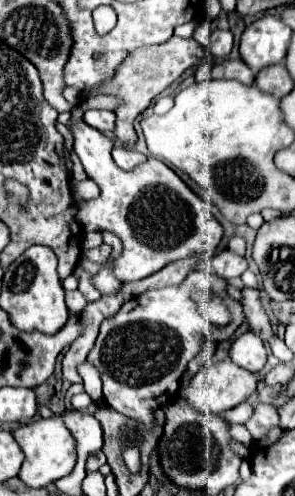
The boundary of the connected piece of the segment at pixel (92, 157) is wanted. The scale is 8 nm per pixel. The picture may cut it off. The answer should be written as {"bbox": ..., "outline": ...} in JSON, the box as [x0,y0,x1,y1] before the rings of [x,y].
{"bbox":[71,120,223,282],"outline":[[[83,120],[75,122],[71,132],[75,138],[73,148],[83,164],[83,170],[101,188],[99,198],[89,200],[79,208],[77,220],[87,232],[111,230],[121,238],[123,252],[111,262],[111,270],[117,280],[133,282],[147,278],[169,262],[193,256],[193,252],[199,254],[203,248],[209,248],[211,256],[215,254],[223,238],[219,220],[213,216],[211,206],[199,198],[171,168],[155,158],[149,158],[135,170],[125,172],[115,166],[111,158],[113,140],[103,132],[91,128]]]}

